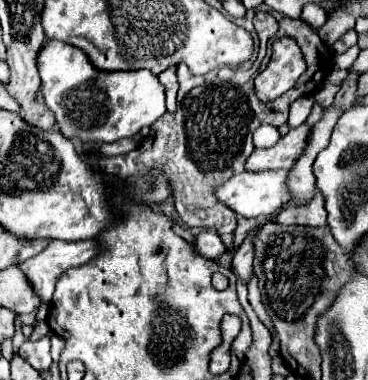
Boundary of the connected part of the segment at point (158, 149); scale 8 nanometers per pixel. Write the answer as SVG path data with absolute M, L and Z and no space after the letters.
M294 20L294 38L302 48L306 60L306 72L300 80L278 100L272 102L258 102L254 96L254 84L234 86L218 82L216 72L208 76L194 76L184 64L178 66L178 106L174 114L164 114L158 118L152 128L150 136L142 140L142 144L120 156L100 158L100 170L104 174L114 174L120 178L136 178L136 182L144 182L152 170L160 170L166 174L168 184L172 186L174 208L184 220L186 226L208 226L214 228L224 246L230 254L236 252L234 244L234 228L236 228L236 214L220 204L214 198L214 186L224 184L238 172L244 172L244 162L252 152L252 134L260 124L274 124L282 126L288 122L288 108L290 104L304 96L324 80L330 72L330 48L320 40L316 30L312 30L306 22Z

